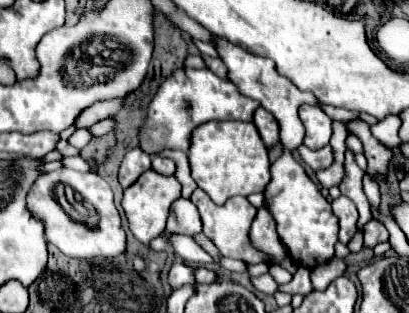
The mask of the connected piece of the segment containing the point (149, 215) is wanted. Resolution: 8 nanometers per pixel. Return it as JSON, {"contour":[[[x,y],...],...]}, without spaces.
{"contour":[[[155,170],[143,172],[133,186],[125,190],[123,196],[123,210],[129,220],[129,230],[135,234],[135,238],[143,244],[149,244],[155,236],[159,236],[165,230],[165,222],[171,210],[171,204],[181,196],[181,184],[175,176],[163,176]]]}

